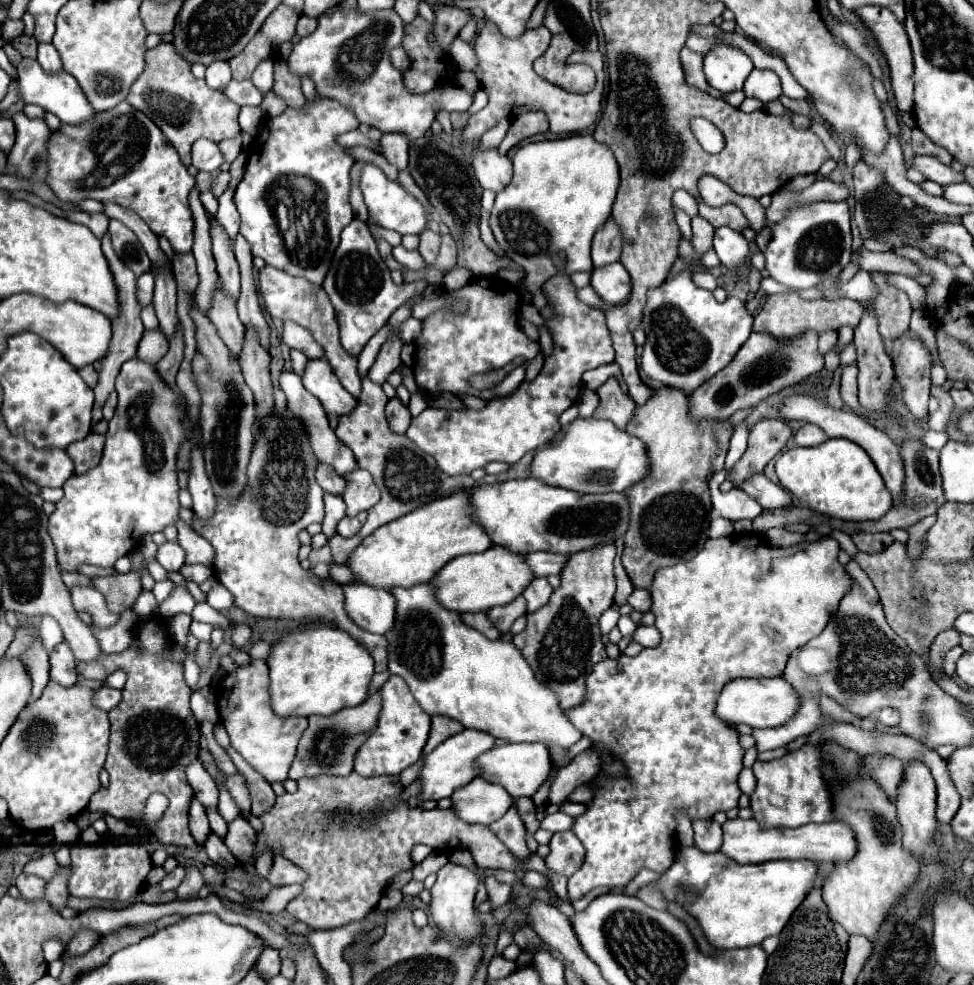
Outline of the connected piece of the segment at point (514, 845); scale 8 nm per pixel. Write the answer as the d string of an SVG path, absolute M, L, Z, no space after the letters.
M512 805L504 817L494 821L490 829L496 833L496 837L500 837L500 841L518 861L526 861L530 857L530 849L526 847L526 827L516 811L516 805Z

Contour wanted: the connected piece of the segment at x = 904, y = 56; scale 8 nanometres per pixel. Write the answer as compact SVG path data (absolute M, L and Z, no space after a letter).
M864 7L864 9L856 9L858 17L864 21L864 25L874 33L878 47L884 51L888 65L890 65L890 79L892 79L892 89L894 89L894 97L896 97L896 105L900 111L910 113L914 107L914 99L912 99L912 91L914 91L914 83L912 83L912 73L914 73L914 61L912 61L912 49L910 49L910 41L906 35L904 25L892 15L890 9L884 7Z

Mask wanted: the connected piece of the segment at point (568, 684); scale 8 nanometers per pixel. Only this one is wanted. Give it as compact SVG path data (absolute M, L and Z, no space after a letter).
M612 541L568 555L560 573L560 587L552 593L548 605L528 615L526 629L512 639L532 667L536 679L546 683L550 689L556 689L564 711L578 707L584 701L588 673L598 661L608 657L600 639L602 633L598 619L614 603L614 555L616 547Z

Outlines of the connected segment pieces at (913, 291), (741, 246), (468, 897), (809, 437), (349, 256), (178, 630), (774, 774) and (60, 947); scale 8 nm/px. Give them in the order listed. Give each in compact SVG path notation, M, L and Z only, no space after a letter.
M885 274L885 276L891 285L907 293L914 310L926 307L926 287L904 275Z
M730 227L716 229L714 251L720 257L722 265L734 273L738 273L750 259L750 245L746 237Z
M448 861L440 871L438 871L438 879L432 887L432 903L430 903L430 911L432 911L432 919L434 923L448 931L448 933L456 933L460 939L474 939L485 930L485 924L479 917L479 913L474 908L474 899L480 881L484 879L482 873L460 865L460 863L452 863Z
M806 423L804 427L800 427L798 433L794 435L794 443L796 445L804 445L804 447L820 445L824 439L826 439L826 433L820 427L812 425L812 423Z
M354 219L354 223L350 223L342 231L342 241L340 241L338 249L334 251L330 269L322 283L324 291L328 293L328 297L334 305L334 311L336 311L342 347L352 355L358 355L362 351L362 347L366 345L366 341L378 329L382 329L386 325L392 311L408 299L408 293L416 293L416 289L420 289L420 285L428 285L428 283L418 281L418 283L408 283L408 285L406 283L394 285L386 263L380 259L376 241L370 235L368 225L362 223L360 219Z
M178 613L178 615L172 617L172 621L170 621L170 635L172 635L172 639L178 645L186 645L186 635L190 631L190 621L192 621L192 617L184 615L184 613Z
M804 745L796 751L786 753L780 759L756 761L754 775L758 779L756 791L750 796L750 807L754 819L766 827L800 827L804 823L826 823L834 821L830 793L820 777L820 747Z
M50 937L50 939L44 941L42 949L44 949L44 959L46 959L48 963L52 963L52 961L56 961L56 959L62 957L62 953L64 953L64 943L62 943L58 937Z

